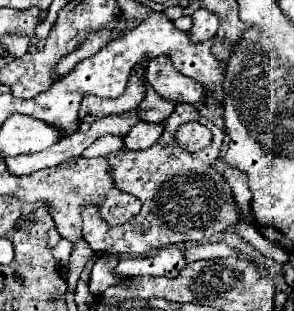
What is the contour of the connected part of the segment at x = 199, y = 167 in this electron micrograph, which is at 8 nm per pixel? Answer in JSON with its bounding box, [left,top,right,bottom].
[83,105,239,255]

